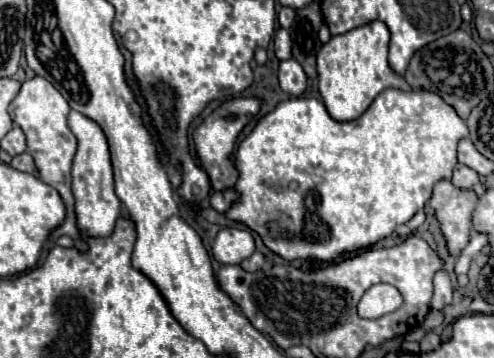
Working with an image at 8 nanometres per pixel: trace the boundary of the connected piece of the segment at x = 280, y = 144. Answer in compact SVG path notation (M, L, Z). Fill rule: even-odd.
M388 88L388 90L380 92L374 98L372 106L360 118L356 118L352 122L336 122L334 118L328 116L326 106L320 100L316 100L316 98L290 98L290 100L280 102L266 116L262 116L258 120L258 124L254 126L254 130L240 142L240 146L236 150L236 156L234 156L234 164L236 164L236 170L238 170L238 182L234 184L234 190L240 196L224 214L226 214L228 220L246 224L252 232L256 232L262 238L266 248L270 248L274 254L278 254L280 258L284 258L288 262L292 262L292 260L308 260L308 258L334 262L342 254L374 246L378 240L390 236L398 224L408 222L420 208L424 208L424 204L432 196L434 184L438 180L444 180L444 178L452 176L452 170L454 170L454 164L456 164L458 142L460 142L460 138L466 138L466 136L468 136L466 122L446 102L440 102L440 98L436 98L436 94L424 92L424 90L402 92L402 90L396 90L396 88ZM272 184L282 186L282 192L274 192L270 188Z

